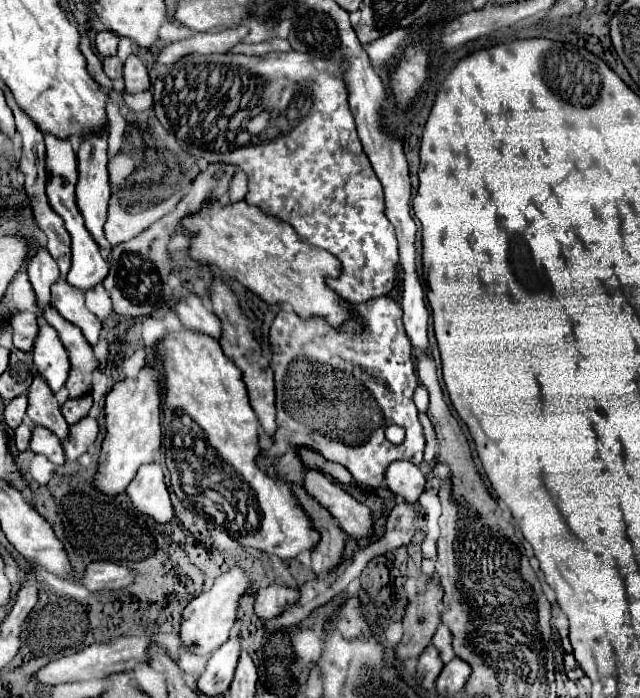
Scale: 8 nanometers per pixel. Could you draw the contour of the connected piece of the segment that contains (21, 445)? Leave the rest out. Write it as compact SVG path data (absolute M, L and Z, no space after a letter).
M22 423L22 425L14 431L14 435L16 435L16 447L18 447L18 451L26 451L26 449L28 449L28 443L30 443L30 437L32 437L30 427L28 427L26 423Z

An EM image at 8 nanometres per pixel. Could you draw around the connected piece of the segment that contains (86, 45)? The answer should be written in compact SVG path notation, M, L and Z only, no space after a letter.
M80 27L80 33L82 33L80 51L82 51L82 55L84 55L86 61L88 61L88 73L90 73L102 87L106 87L108 91L112 91L114 85L112 85L112 81L106 77L106 73L102 71L102 61L94 55L94 51L92 51L92 47L90 47L90 41L88 41L88 37L86 37L86 31L84 31L82 27Z

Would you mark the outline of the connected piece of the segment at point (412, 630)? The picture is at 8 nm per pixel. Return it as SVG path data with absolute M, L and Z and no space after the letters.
M438 581L436 585L428 585L428 591L424 595L418 595L414 601L410 601L404 615L402 647L396 647L394 651L398 661L418 657L430 645L430 637L434 635L440 621L440 601L442 587L438 585Z

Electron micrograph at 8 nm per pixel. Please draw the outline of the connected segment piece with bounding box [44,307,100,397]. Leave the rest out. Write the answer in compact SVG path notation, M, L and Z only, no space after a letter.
M44 309L44 319L58 331L60 341L66 345L72 367L70 377L66 381L66 389L70 391L70 397L82 397L92 391L92 373L98 369L100 361L92 353L92 345L84 341L84 335L76 325L70 321L64 321L56 309Z

